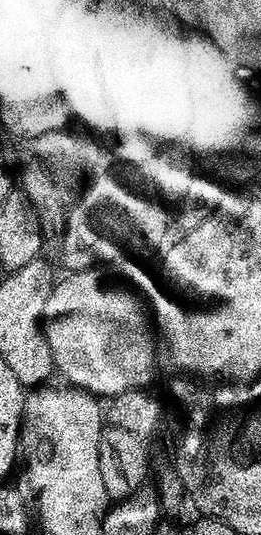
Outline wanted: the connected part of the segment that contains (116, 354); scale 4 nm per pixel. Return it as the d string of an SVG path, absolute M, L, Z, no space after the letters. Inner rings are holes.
M121 262L108 270L94 266L82 272L69 272L62 280L60 277L51 294L47 294L41 315L54 369L62 372L65 375L62 377L73 387L92 392L98 398L112 398L132 388L148 389L153 380L153 364L155 368L159 356L155 320L151 315L151 301L158 292L152 274L141 262Z

